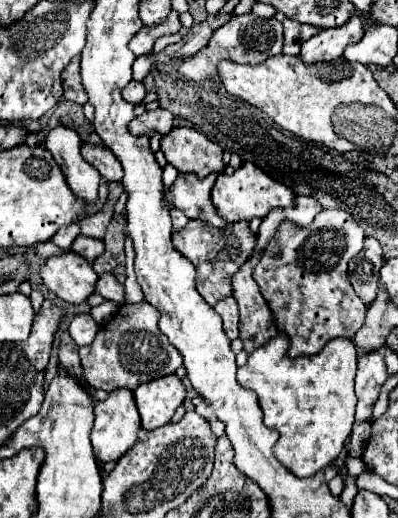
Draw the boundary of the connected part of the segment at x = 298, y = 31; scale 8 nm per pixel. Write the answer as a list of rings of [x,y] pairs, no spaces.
[[[288,18],[282,24],[284,24],[284,54],[292,56],[298,56],[300,44],[318,32],[318,28],[310,28],[308,24],[298,24]]]

